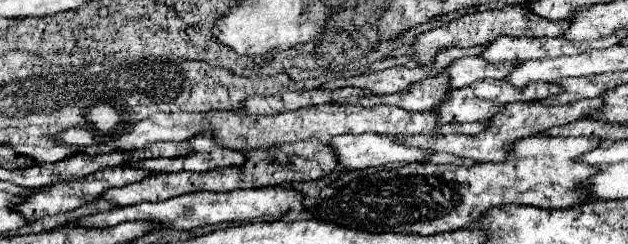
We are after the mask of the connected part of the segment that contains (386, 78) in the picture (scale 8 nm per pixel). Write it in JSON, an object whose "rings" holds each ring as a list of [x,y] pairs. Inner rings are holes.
{"rings":[[[478,45],[478,47],[468,47],[468,49],[462,49],[462,47],[452,47],[452,49],[446,49],[442,53],[436,55],[436,61],[434,65],[420,65],[420,67],[392,67],[392,69],[384,69],[384,71],[378,71],[378,73],[368,73],[368,75],[360,75],[360,77],[354,77],[354,87],[360,87],[360,89],[368,89],[376,95],[386,95],[386,93],[400,93],[404,89],[410,89],[410,85],[414,83],[420,83],[422,79],[428,79],[428,77],[436,77],[444,71],[444,67],[448,67],[448,63],[460,59],[460,57],[466,57],[466,55],[480,55],[482,49],[486,45]]]}

